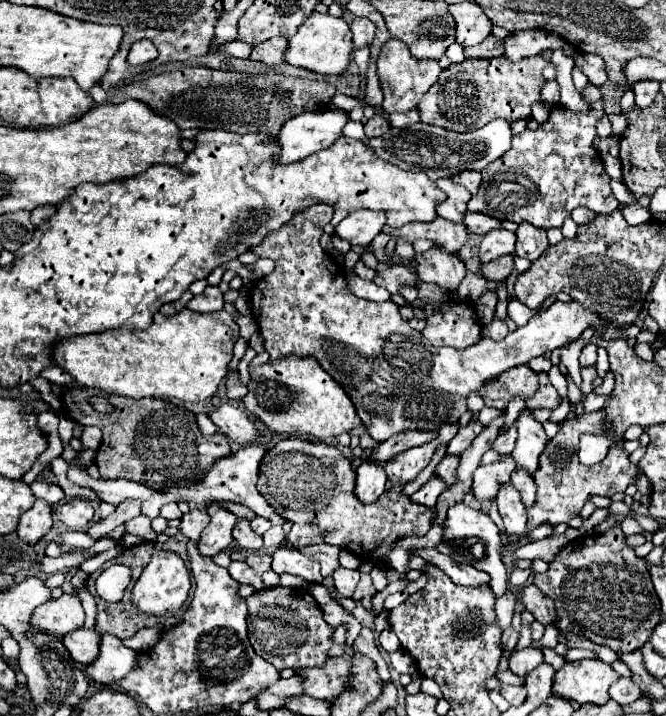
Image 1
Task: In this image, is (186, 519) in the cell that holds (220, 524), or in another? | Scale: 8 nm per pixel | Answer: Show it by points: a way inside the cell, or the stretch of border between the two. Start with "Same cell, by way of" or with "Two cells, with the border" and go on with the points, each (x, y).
Two cells, with the border (196, 543), (200, 538), (201, 532), (209, 525), (210, 516), (207, 510)

